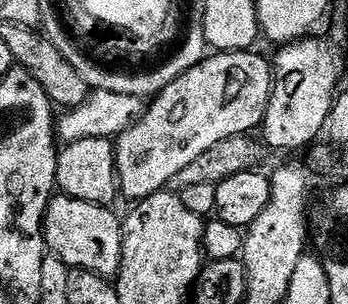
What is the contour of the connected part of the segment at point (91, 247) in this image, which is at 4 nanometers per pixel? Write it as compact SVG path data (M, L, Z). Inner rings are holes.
M54 194L52 201L47 205L45 214L45 246L52 254L58 255L70 269L78 271L94 271L104 279L116 280L121 271L123 261L123 233L121 232L122 220L117 219L113 209L100 207L91 201L79 201L70 195Z

